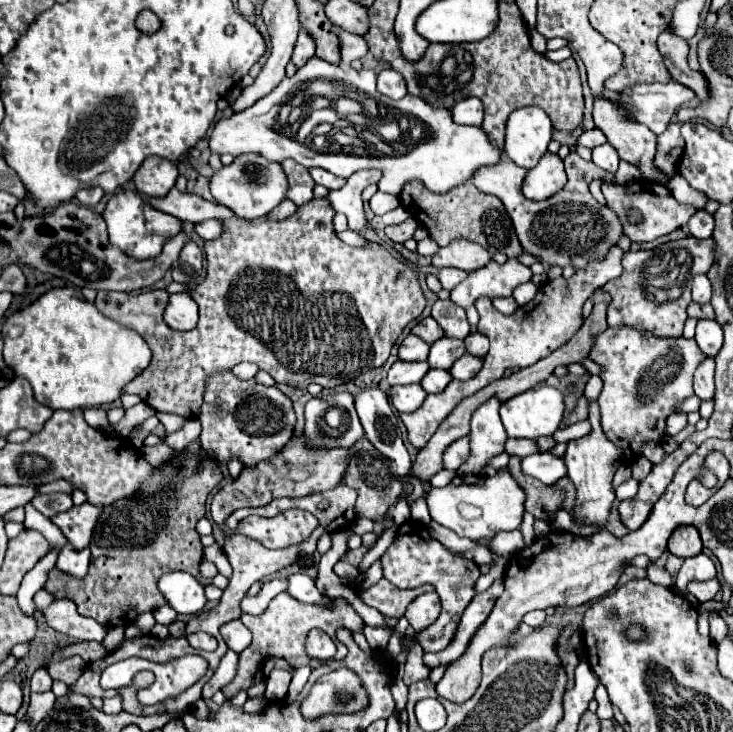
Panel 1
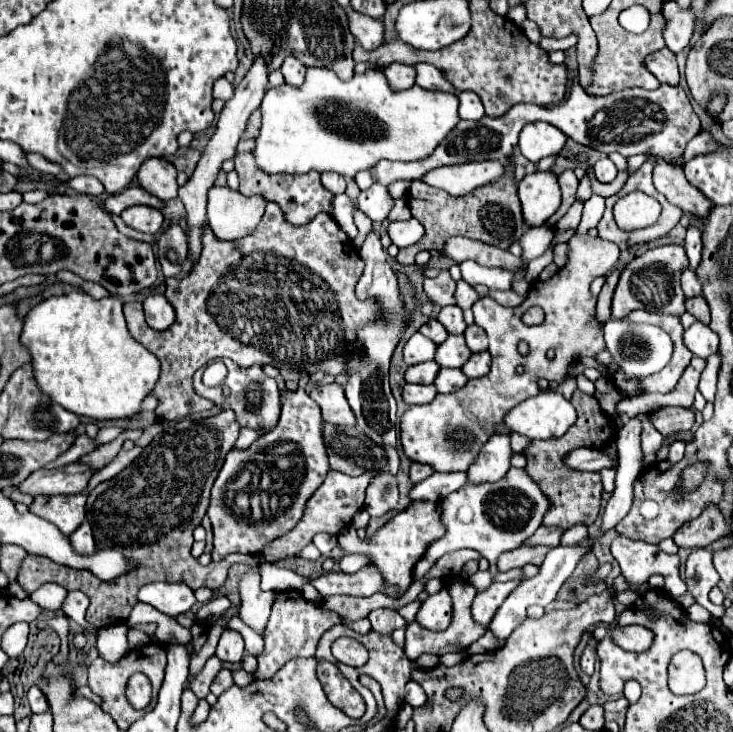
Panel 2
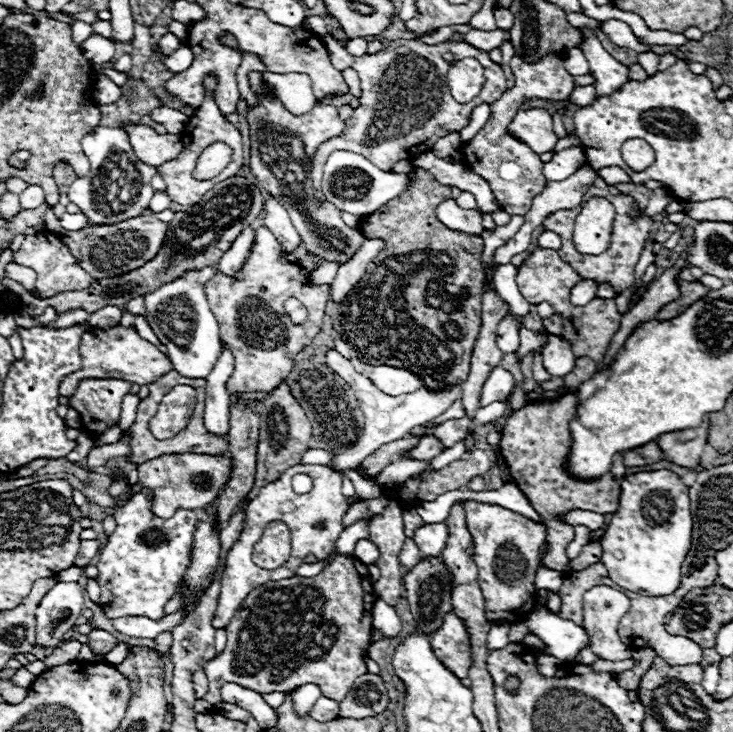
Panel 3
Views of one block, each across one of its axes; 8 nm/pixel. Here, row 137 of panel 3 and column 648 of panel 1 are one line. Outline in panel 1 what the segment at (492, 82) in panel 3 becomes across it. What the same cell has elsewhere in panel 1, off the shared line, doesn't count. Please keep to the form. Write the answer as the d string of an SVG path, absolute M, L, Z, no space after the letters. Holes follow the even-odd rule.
M608 328L604 334L598 336L596 346L590 352L590 358L604 366L602 380L604 388L598 398L600 412L602 412L602 430L610 442L614 442L622 450L622 460L632 464L638 456L642 456L642 446L648 442L660 444L666 438L666 418L674 412L678 404L686 398L694 396L692 380L694 368L706 358L704 352L698 348L696 340L660 340L654 336L644 336L632 328Z

